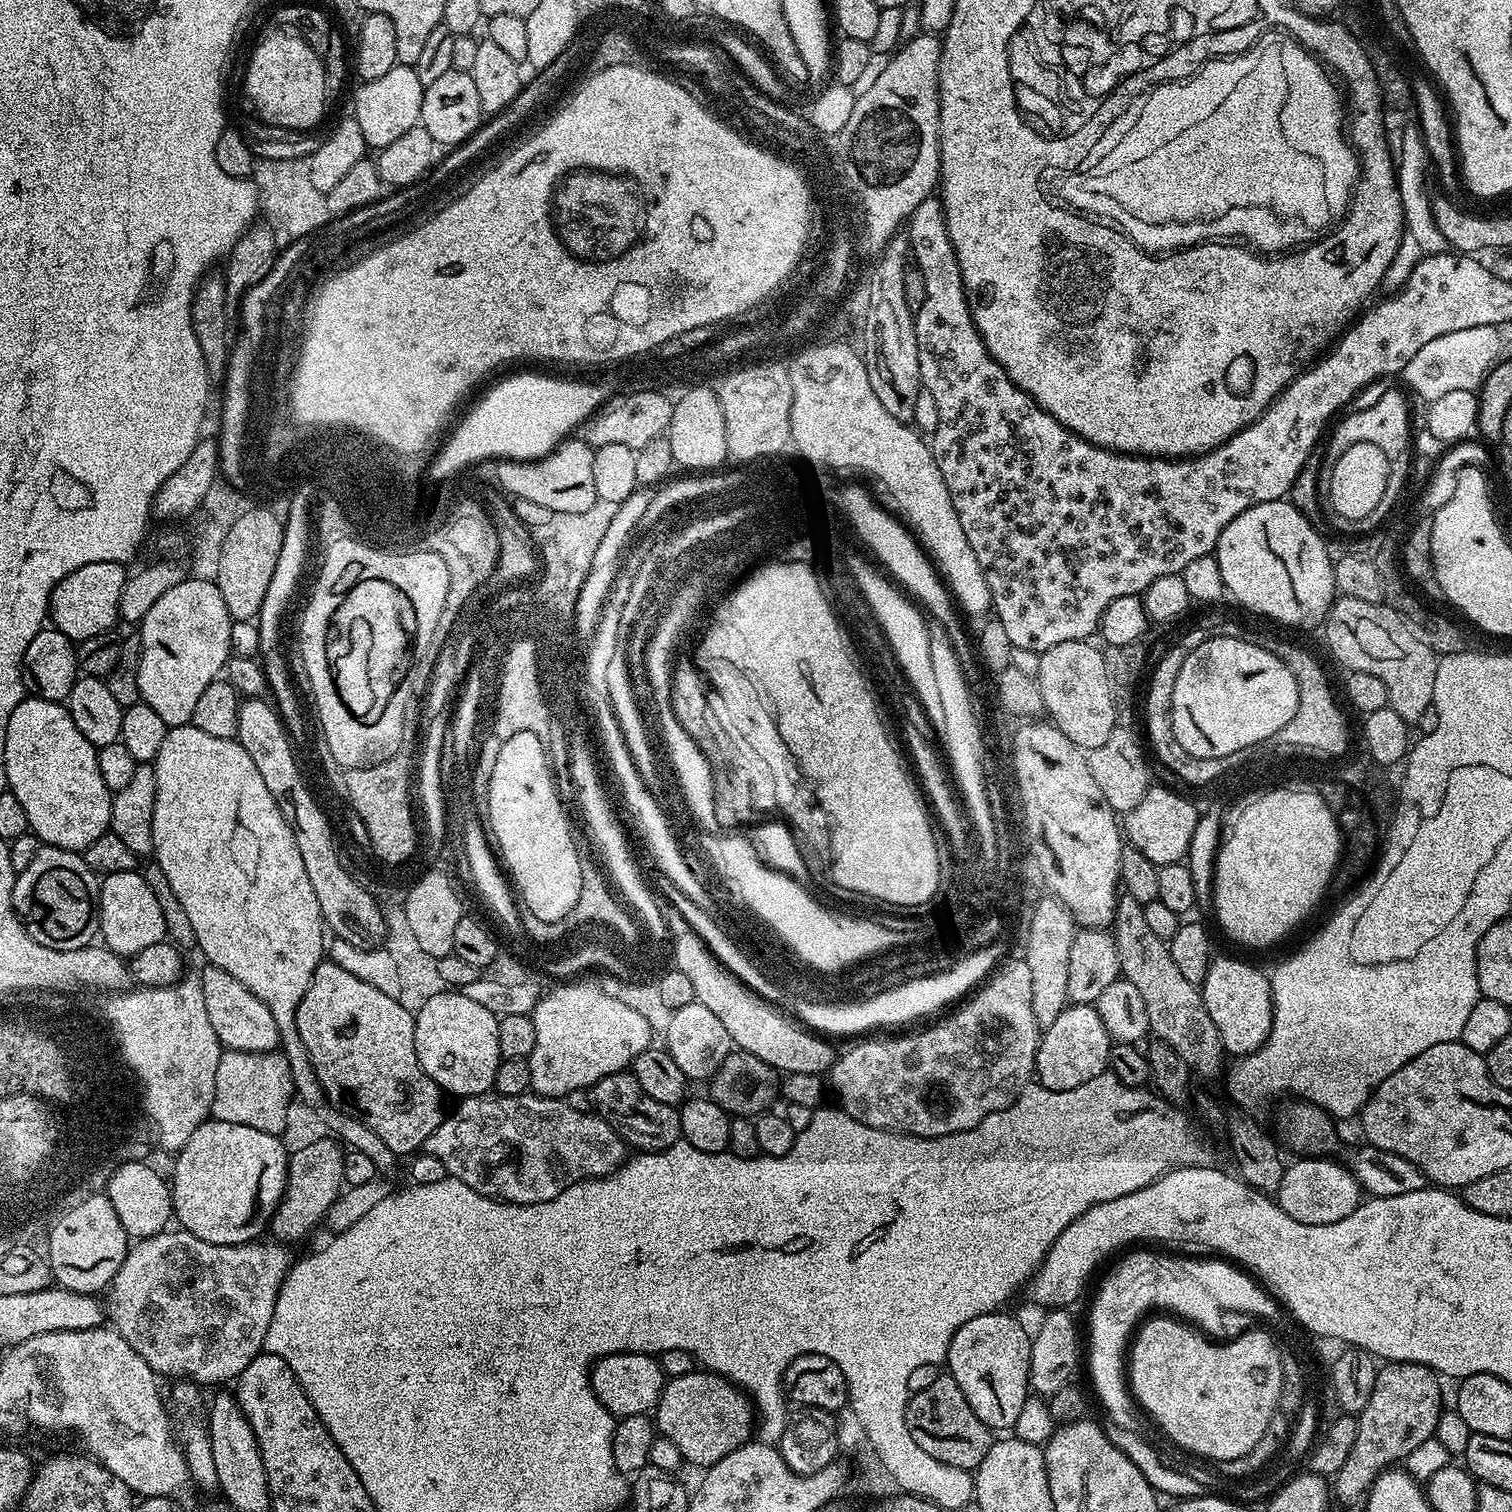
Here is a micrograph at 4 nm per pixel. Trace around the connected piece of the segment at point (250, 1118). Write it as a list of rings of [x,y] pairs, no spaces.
[[[221,1051],[216,1075],[216,1097],[212,1116],[222,1122],[254,1126],[254,1130],[283,1133],[288,1124],[288,1103],[292,1100],[292,1068],[279,1051]]]

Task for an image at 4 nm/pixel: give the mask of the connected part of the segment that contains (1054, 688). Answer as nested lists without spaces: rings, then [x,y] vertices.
[[[1075,640],[1062,642],[1041,652],[1039,658],[1040,665],[1035,678],[1042,690],[1044,711],[1051,723],[1081,750],[1102,746],[1102,742],[1106,742],[1106,738],[1110,738],[1112,731],[1118,727],[1103,651],[1099,647],[1096,649],[1088,640]]]

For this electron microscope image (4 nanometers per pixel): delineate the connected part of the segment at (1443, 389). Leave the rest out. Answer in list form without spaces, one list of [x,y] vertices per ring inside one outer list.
[[[1495,324],[1490,326],[1474,326],[1470,330],[1454,330],[1454,334],[1442,334],[1442,338],[1434,338],[1410,358],[1410,362],[1404,368],[1402,379],[1424,399],[1424,402],[1431,402],[1442,398],[1442,394],[1450,394],[1450,390],[1476,390],[1484,383],[1484,377],[1488,369],[1497,363],[1500,352],[1501,329]]]

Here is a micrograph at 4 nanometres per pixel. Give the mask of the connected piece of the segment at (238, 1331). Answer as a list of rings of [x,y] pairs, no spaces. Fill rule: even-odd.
[[[165,1230],[165,1231],[163,1231],[163,1232],[160,1232],[160,1233],[159,1233],[159,1234],[158,1234],[158,1235],[156,1235],[156,1236],[151,1236],[151,1237],[150,1237],[150,1238],[146,1238],[146,1239],[145,1239],[145,1240],[141,1240],[141,1241],[139,1241],[139,1242],[136,1242],[136,1243],[133,1243],[133,1244],[132,1244],[132,1245],[131,1245],[131,1247],[129,1247],[129,1249],[128,1249],[128,1253],[127,1253],[127,1254],[126,1254],[126,1258],[125,1258],[125,1259],[124,1259],[124,1261],[123,1261],[123,1262],[122,1262],[122,1266],[121,1266],[121,1267],[120,1267],[120,1270],[121,1270],[121,1273],[120,1273],[120,1275],[118,1275],[118,1276],[115,1276],[115,1278],[114,1278],[114,1279],[113,1279],[113,1280],[112,1280],[112,1282],[111,1282],[111,1285],[110,1285],[110,1287],[109,1287],[109,1288],[108,1288],[108,1289],[107,1289],[107,1292],[106,1292],[106,1297],[107,1297],[107,1296],[108,1296],[108,1300],[107,1300],[107,1299],[106,1299],[106,1316],[107,1316],[107,1319],[108,1319],[108,1320],[109,1320],[109,1321],[110,1321],[110,1324],[111,1324],[111,1327],[113,1327],[113,1328],[115,1328],[115,1329],[116,1329],[116,1332],[117,1332],[117,1333],[118,1333],[118,1334],[122,1334],[122,1338],[126,1338],[126,1342],[130,1342],[130,1346],[134,1346],[134,1350],[138,1350],[138,1354],[142,1354],[142,1358],[146,1358],[146,1362],[147,1362],[147,1363],[148,1363],[148,1364],[149,1364],[149,1366],[151,1366],[151,1367],[152,1367],[152,1369],[154,1369],[154,1370],[155,1370],[155,1372],[157,1372],[157,1373],[158,1373],[158,1374],[159,1374],[159,1375],[160,1375],[160,1376],[161,1376],[161,1377],[164,1377],[164,1376],[176,1376],[176,1377],[172,1377],[172,1378],[187,1378],[187,1379],[189,1379],[189,1380],[191,1380],[191,1381],[193,1381],[193,1382],[195,1382],[195,1383],[197,1383],[197,1384],[199,1384],[199,1385],[201,1385],[201,1386],[207,1386],[207,1384],[220,1384],[220,1385],[216,1385],[216,1386],[224,1386],[224,1385],[227,1385],[227,1384],[224,1384],[224,1383],[226,1383],[226,1382],[227,1382],[227,1380],[228,1380],[228,1383],[229,1383],[229,1382],[232,1382],[232,1381],[235,1381],[235,1379],[236,1379],[236,1377],[237,1377],[237,1376],[240,1376],[240,1375],[241,1375],[241,1374],[242,1374],[242,1370],[246,1370],[246,1366],[250,1366],[250,1362],[251,1362],[251,1361],[252,1361],[252,1360],[253,1360],[253,1358],[255,1358],[255,1357],[256,1357],[256,1356],[259,1356],[259,1355],[260,1355],[260,1353],[261,1353],[261,1351],[262,1351],[262,1349],[263,1349],[263,1348],[264,1348],[264,1339],[265,1339],[265,1338],[266,1338],[266,1330],[267,1330],[267,1329],[268,1329],[268,1327],[269,1327],[269,1326],[270,1326],[270,1318],[274,1318],[274,1306],[275,1306],[275,1305],[276,1305],[276,1303],[277,1303],[277,1302],[278,1302],[278,1294],[279,1294],[279,1293],[280,1293],[280,1287],[282,1287],[282,1285],[283,1285],[283,1284],[284,1284],[284,1280],[285,1280],[285,1278],[287,1278],[287,1276],[288,1276],[288,1270],[289,1270],[289,1268],[291,1268],[291,1267],[292,1267],[292,1265],[293,1265],[293,1263],[294,1263],[294,1256],[291,1256],[291,1254],[290,1254],[290,1253],[288,1253],[288,1252],[287,1252],[287,1250],[286,1250],[286,1249],[284,1249],[284,1248],[287,1248],[287,1247],[285,1247],[285,1245],[284,1245],[284,1244],[283,1244],[283,1243],[280,1243],[280,1242],[271,1242],[271,1243],[272,1243],[272,1244],[260,1244],[260,1243],[261,1243],[261,1242],[249,1242],[249,1243],[246,1243],[246,1244],[215,1244],[215,1243],[214,1243],[214,1242],[202,1242],[202,1238],[198,1238],[198,1237],[197,1237],[197,1236],[195,1236],[195,1235],[194,1235],[194,1234],[190,1234],[190,1233],[189,1233],[189,1232],[186,1232],[186,1231],[183,1231],[183,1230],[175,1230],[175,1231],[176,1231],[176,1232],[172,1232],[172,1231],[168,1231],[168,1230]],[[143,1252],[144,1252],[144,1268],[143,1268],[143,1266],[142,1266],[142,1265],[140,1265],[140,1264],[136,1264],[136,1265],[134,1265],[134,1266],[133,1266],[133,1268],[132,1268],[132,1263],[134,1263],[134,1262],[135,1262],[135,1260],[136,1260],[136,1259],[138,1259],[138,1258],[139,1258],[139,1256],[140,1256],[140,1255],[142,1255],[142,1254],[143,1254]]]

